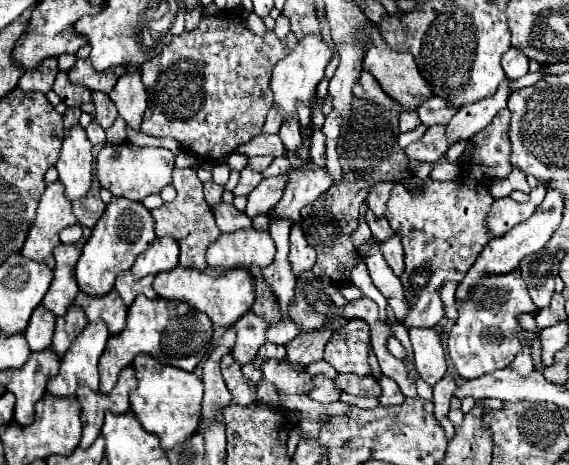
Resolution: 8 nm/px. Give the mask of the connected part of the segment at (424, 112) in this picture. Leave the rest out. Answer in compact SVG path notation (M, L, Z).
M430 98L418 108L418 116L422 124L434 126L434 124L448 124L450 118L458 112L458 108L450 108L444 98Z

